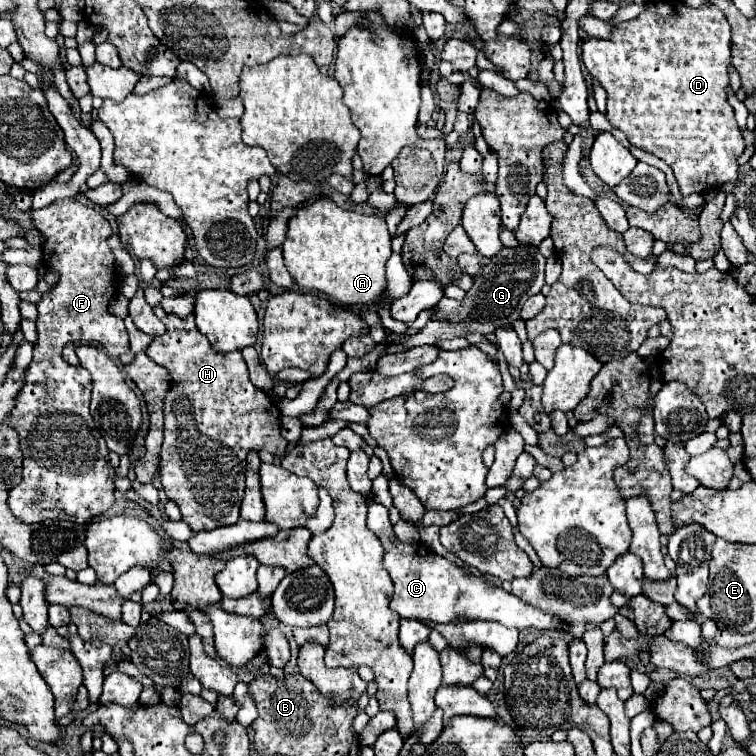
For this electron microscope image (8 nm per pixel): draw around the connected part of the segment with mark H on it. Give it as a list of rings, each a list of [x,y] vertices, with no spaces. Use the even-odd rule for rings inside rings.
[[[167,315],[163,319],[167,333],[155,337],[147,347],[147,355],[171,375],[169,391],[165,393],[165,437],[159,455],[159,477],[167,493],[167,499],[175,501],[181,509],[183,521],[193,531],[211,531],[221,525],[233,525],[239,521],[239,507],[245,491],[245,457],[249,451],[269,451],[271,455],[283,455],[289,447],[281,435],[281,413],[277,403],[249,381],[247,365],[241,353],[217,353],[209,339],[195,327],[193,315],[179,319]]]

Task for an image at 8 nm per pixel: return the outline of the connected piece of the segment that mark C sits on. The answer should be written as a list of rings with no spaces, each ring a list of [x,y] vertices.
[[[369,501],[367,503],[367,527],[373,531],[385,547],[383,567],[389,571],[391,581],[395,585],[393,595],[389,595],[389,607],[399,613],[401,617],[421,619],[421,621],[435,621],[435,623],[449,623],[453,619],[483,619],[483,621],[497,621],[505,627],[515,627],[519,631],[527,627],[535,629],[561,629],[561,619],[537,611],[529,607],[515,595],[503,591],[501,587],[487,585],[481,577],[467,575],[461,567],[447,561],[445,557],[429,551],[423,543],[403,543],[393,535],[393,527],[389,521],[389,511],[381,503]]]

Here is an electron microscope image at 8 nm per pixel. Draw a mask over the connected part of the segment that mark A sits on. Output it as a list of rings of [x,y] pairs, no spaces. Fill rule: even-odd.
[[[329,197],[317,199],[289,219],[283,259],[295,283],[327,295],[341,305],[377,305],[387,289],[385,263],[391,255],[391,235],[385,219],[337,207]]]

